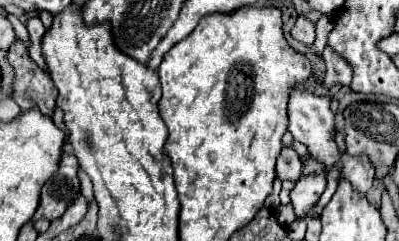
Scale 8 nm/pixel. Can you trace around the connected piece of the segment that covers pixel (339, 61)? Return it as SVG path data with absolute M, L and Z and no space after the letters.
M325 46L323 50L323 60L327 64L327 74L325 74L325 88L331 88L333 84L341 84L341 86L349 86L351 78L353 78L353 70L347 66L345 58L339 58L339 54L335 54L335 50L331 50L329 46Z

